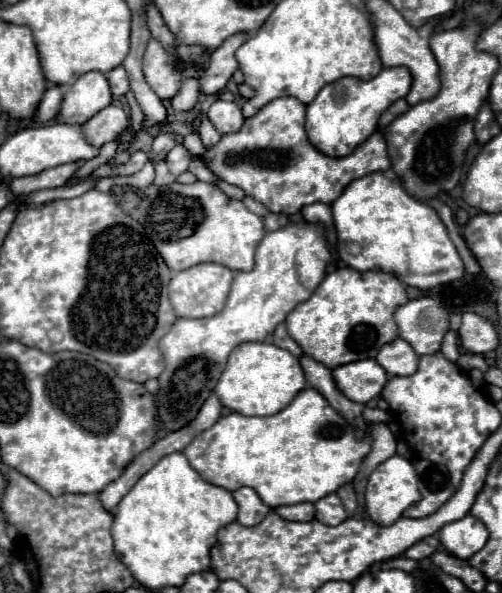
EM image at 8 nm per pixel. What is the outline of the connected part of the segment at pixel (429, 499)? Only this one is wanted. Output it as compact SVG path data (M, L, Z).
M418 459L418 461L414 461L414 467L420 477L418 489L422 493L422 499L418 503L410 505L408 513L404 511L404 515L418 519L418 517L432 515L442 503L446 503L450 499L450 495L454 493L454 487L450 483L450 475L444 465L436 465L426 459Z

